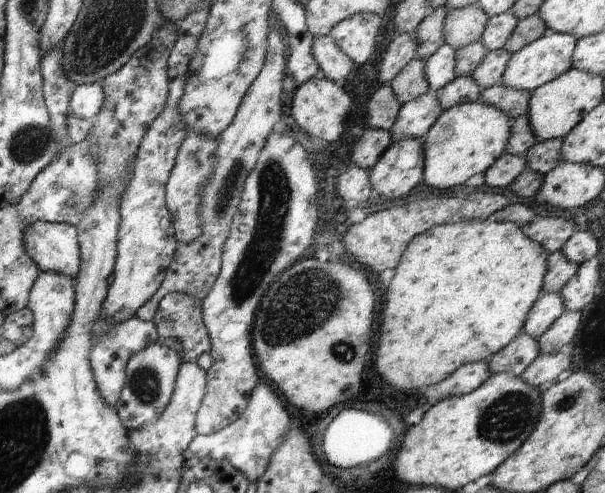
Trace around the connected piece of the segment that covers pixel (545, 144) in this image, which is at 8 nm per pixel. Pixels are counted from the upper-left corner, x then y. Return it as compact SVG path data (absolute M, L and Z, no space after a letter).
M563 138L536 142L523 155L528 169L545 175L552 171L562 161L562 142Z

